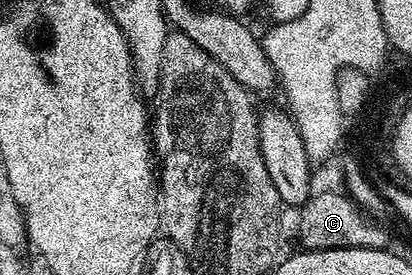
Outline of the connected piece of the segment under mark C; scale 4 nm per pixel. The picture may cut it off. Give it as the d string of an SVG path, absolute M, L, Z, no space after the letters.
M334 190L311 193L310 198L297 211L298 238L307 250L339 250L340 248L387 249L386 230L367 214L345 192Z

